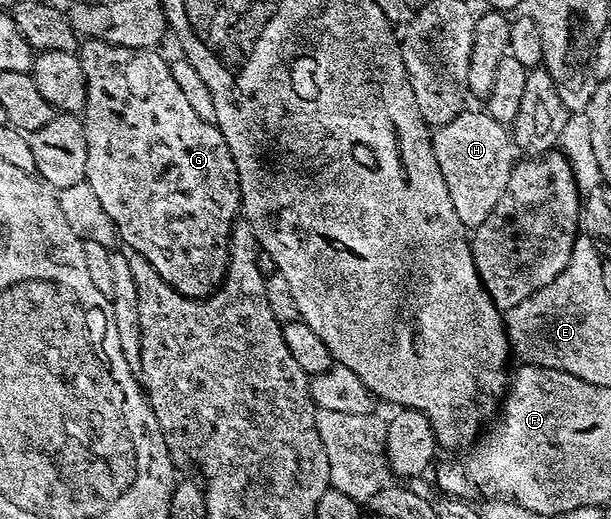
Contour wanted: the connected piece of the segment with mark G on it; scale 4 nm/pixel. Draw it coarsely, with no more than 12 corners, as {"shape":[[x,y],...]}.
{"shape":[[80,48],[85,183],[181,296],[226,276],[228,142],[154,50]]}

